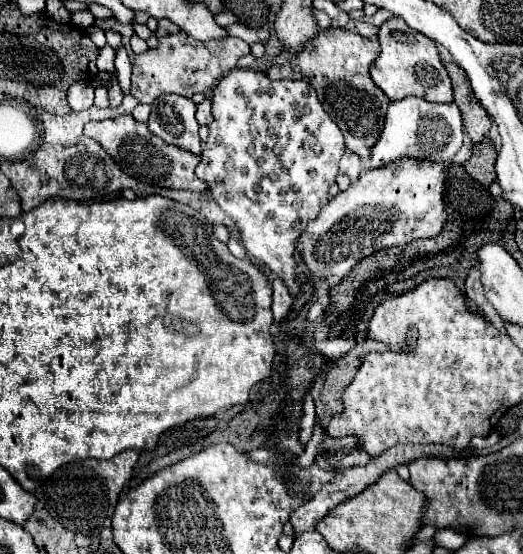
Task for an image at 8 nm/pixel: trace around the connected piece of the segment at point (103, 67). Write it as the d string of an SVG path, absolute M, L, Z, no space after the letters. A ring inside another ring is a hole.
M104 45L100 49L100 55L98 55L98 69L100 71L108 71L108 73L114 73L114 49L110 45Z

